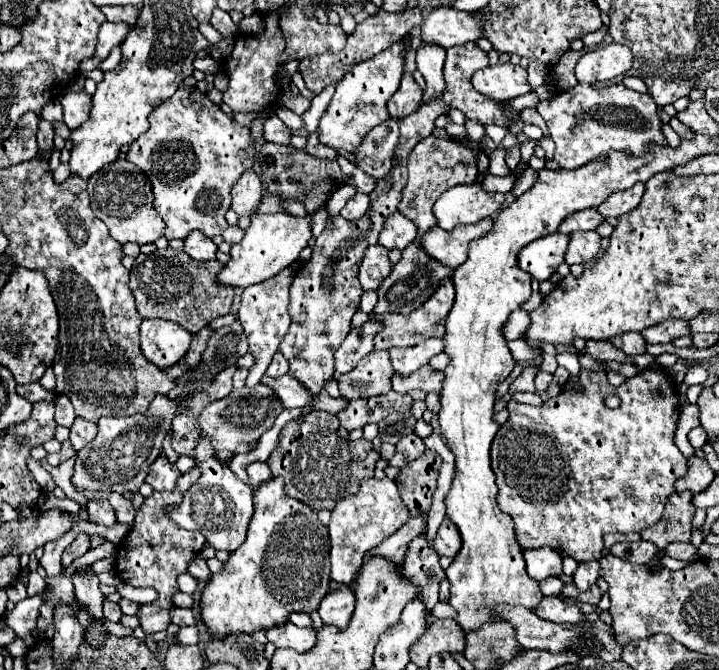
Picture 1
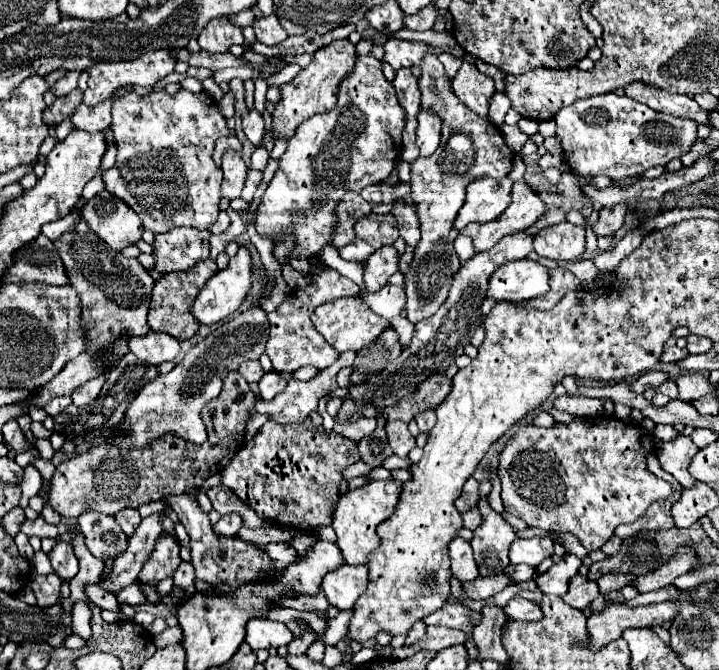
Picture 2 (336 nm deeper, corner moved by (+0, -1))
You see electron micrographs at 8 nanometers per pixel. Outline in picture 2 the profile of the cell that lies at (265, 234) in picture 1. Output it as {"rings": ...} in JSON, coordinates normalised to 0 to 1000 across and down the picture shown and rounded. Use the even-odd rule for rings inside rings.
{"rings":[[[334,370],[331,379],[325,385],[320,385],[320,394],[300,406],[284,427],[281,433],[275,436],[275,445],[270,448],[270,457],[267,457],[267,472],[278,481],[278,484],[300,484],[323,469],[331,466],[337,448],[342,445],[348,427],[350,427],[350,412],[348,412],[348,403],[350,403],[350,388],[348,388],[348,376],[342,370]]]}

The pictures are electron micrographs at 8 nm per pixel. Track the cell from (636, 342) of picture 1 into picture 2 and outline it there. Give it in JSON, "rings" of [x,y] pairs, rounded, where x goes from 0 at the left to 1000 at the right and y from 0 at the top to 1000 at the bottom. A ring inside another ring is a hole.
{"rings":[[[929,516],[929,519],[924,519],[924,525],[921,525],[921,540],[943,540],[943,537],[951,537],[951,534],[957,534],[957,522],[951,519],[951,522],[946,522],[943,516]]]}

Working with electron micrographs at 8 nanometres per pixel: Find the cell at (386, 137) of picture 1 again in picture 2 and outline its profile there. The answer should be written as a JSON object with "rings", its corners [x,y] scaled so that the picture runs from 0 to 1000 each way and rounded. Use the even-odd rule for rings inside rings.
{"rings":[[[551,304],[551,310],[545,313],[554,325],[554,343],[556,343],[556,352],[562,355],[562,361],[573,370],[579,370],[581,358],[584,358],[584,331],[581,331],[581,322],[579,316],[573,316],[570,307],[565,304]]]}

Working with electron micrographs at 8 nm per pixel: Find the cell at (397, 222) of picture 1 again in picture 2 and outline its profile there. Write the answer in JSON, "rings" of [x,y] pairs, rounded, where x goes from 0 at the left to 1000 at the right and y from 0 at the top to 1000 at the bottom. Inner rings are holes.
{"rings":[[[545,367],[526,370],[512,388],[506,400],[506,427],[509,439],[520,439],[531,427],[537,427],[540,415],[554,403],[554,376]]]}

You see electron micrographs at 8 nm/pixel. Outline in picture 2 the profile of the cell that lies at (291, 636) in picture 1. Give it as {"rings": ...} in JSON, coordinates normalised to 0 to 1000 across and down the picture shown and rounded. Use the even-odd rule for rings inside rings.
{"rings":[[[350,922],[342,931],[342,958],[348,961],[350,970],[373,970],[373,967],[387,967],[403,961],[409,946],[392,931],[392,928],[378,928],[370,922]]]}

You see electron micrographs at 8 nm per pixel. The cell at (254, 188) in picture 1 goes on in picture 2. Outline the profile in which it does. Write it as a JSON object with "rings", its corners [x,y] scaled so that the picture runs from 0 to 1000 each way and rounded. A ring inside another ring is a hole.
{"rings":[[[314,224],[309,233],[309,257],[312,257],[312,272],[309,272],[309,293],[312,296],[334,296],[334,287],[339,281],[342,257],[345,248],[337,239],[334,227]]]}

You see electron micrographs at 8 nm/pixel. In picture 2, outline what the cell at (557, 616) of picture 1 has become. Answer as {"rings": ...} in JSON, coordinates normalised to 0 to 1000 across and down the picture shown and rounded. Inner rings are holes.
{"rings":[[[715,890],[704,904],[701,904],[701,916],[709,925],[732,925],[732,928],[745,928],[754,922],[751,907],[723,890]]]}

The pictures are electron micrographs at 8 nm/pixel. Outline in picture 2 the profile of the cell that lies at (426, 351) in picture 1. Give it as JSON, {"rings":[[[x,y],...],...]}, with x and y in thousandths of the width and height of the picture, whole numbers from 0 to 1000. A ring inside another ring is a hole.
{"rings":[[[779,397],[773,403],[765,403],[765,436],[759,436],[751,445],[740,445],[740,451],[723,451],[723,457],[745,460],[745,463],[762,463],[762,460],[773,457],[784,445],[787,436],[804,433],[804,430],[807,430],[804,415],[793,403]]]}

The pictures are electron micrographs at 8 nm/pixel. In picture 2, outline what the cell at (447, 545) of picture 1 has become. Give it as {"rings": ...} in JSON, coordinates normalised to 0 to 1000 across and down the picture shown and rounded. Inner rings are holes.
{"rings":[[[631,803],[626,809],[626,836],[629,857],[640,869],[656,869],[665,863],[665,845],[656,833],[656,815],[645,803]]]}

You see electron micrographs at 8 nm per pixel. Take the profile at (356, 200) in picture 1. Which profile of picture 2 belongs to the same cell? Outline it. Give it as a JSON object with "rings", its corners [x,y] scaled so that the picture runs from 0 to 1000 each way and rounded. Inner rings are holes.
{"rings":[[[515,319],[512,325],[501,325],[495,334],[495,352],[512,361],[517,370],[531,370],[545,364],[554,355],[551,322],[548,319]]]}

